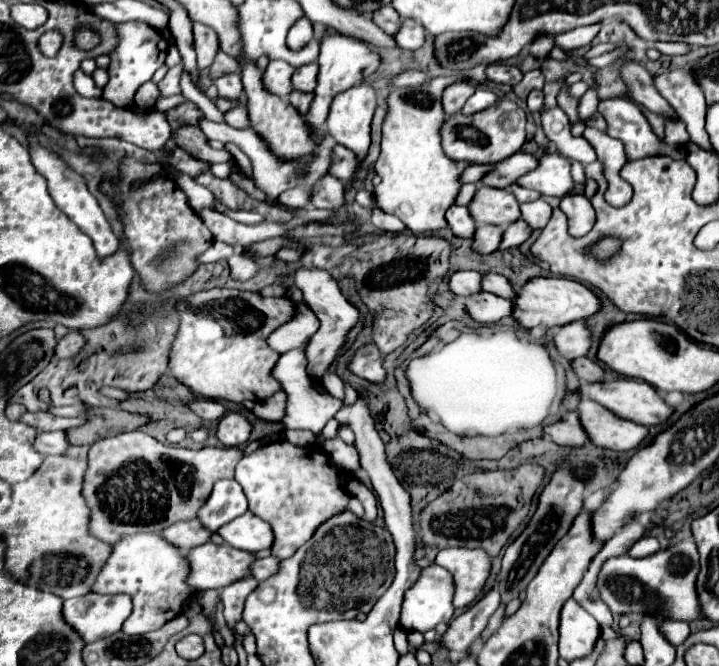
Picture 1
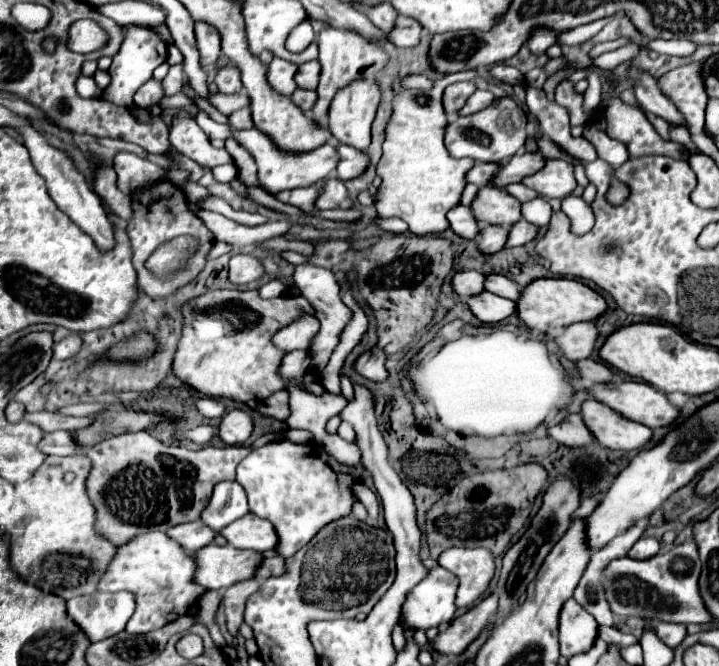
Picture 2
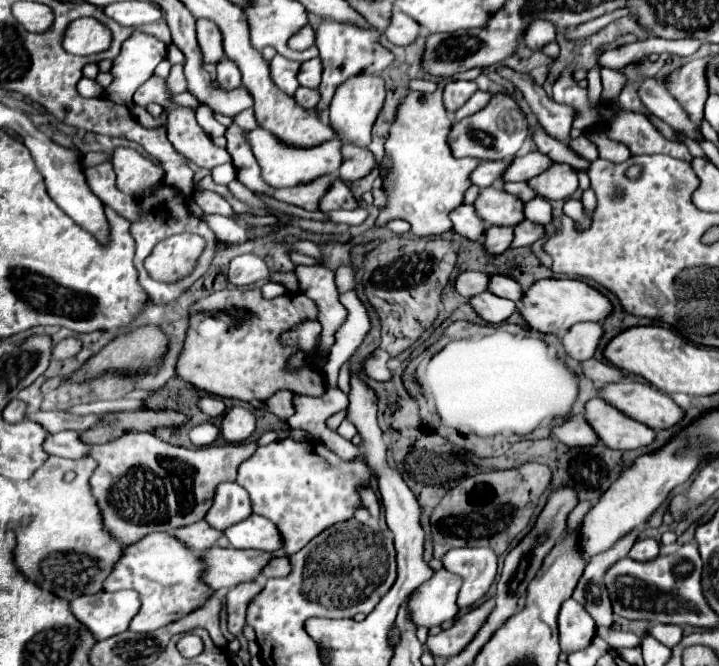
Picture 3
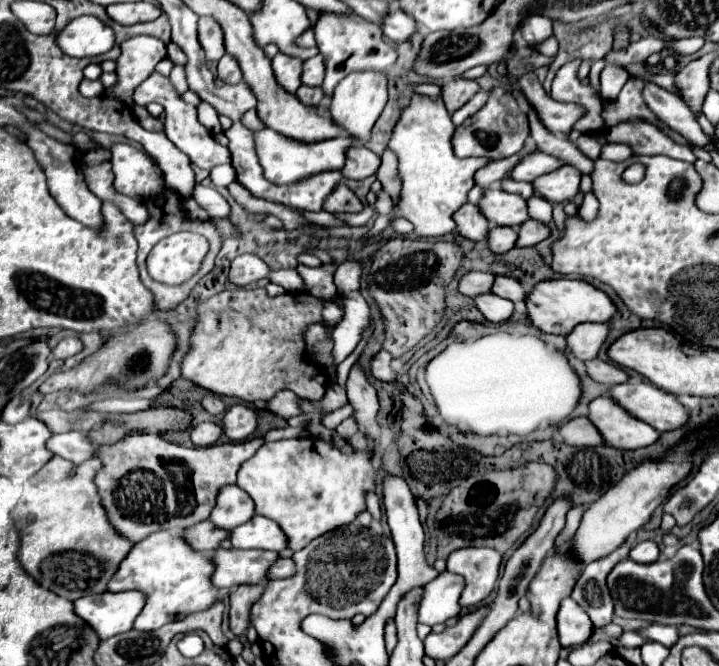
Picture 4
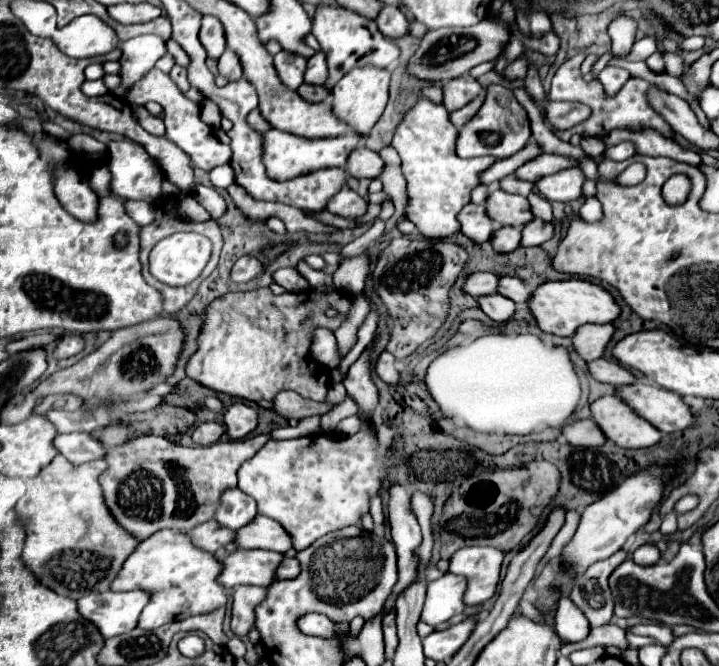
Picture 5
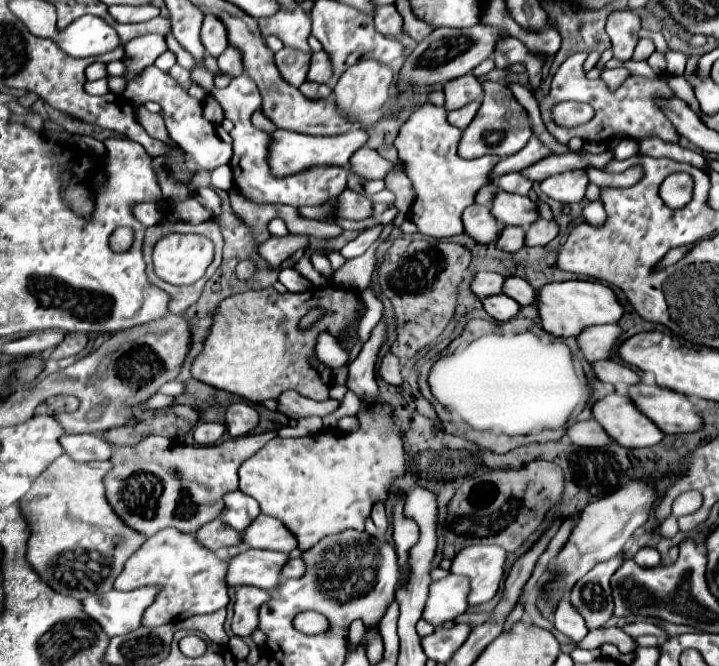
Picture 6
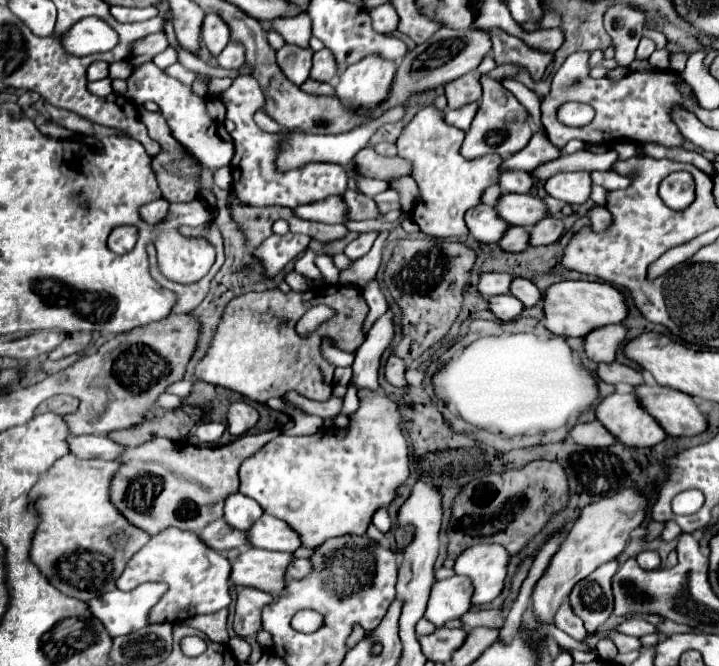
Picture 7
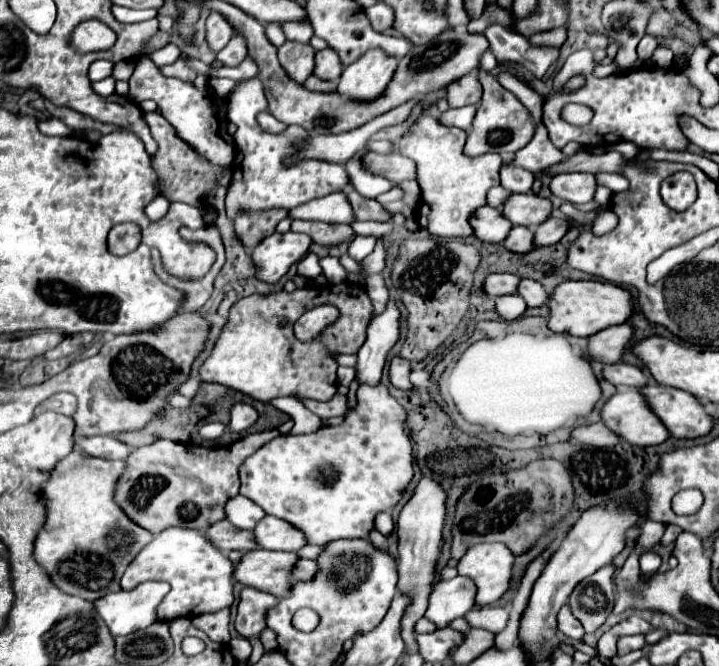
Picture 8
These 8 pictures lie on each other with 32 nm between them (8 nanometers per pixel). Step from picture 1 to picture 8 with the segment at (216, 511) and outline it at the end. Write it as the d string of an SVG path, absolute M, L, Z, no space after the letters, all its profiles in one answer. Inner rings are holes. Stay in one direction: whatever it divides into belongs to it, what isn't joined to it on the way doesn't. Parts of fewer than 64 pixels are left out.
M240 494L226 502L226 520L242 530L252 530L264 514L266 512L260 506L256 506L256 502Z

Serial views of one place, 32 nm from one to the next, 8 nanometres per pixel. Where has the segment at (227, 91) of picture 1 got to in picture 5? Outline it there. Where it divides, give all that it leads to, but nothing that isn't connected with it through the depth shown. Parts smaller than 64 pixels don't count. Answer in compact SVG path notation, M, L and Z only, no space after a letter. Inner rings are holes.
M226 50L220 60L218 60L218 72L220 76L224 76L228 82L236 82L242 78L242 66L240 66L240 60L234 52Z

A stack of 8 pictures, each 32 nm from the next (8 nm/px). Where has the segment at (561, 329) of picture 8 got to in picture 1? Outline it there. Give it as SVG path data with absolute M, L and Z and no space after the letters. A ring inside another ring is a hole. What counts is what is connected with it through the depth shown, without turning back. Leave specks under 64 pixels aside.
M544 276L530 278L516 292L516 298L512 302L514 302L512 316L518 320L518 324L522 324L528 330L532 328L552 330L568 322L592 316L596 310L600 310L600 300L584 284L568 278L544 278Z

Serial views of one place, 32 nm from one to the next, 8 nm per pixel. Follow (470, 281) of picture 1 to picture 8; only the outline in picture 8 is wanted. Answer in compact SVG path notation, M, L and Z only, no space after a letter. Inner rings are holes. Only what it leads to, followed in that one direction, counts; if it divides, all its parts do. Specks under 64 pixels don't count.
M488 274L484 278L482 288L490 298L502 296L502 294L514 294L518 280L520 276L514 276L514 274Z

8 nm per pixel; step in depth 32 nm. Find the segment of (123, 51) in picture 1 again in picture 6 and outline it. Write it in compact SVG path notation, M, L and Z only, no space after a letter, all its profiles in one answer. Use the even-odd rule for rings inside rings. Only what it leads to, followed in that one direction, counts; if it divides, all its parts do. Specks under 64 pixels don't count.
M138 36L130 42L126 42L124 44L124 58L122 58L122 62L126 66L124 80L130 82L136 76L140 76L166 50L168 50L166 40L162 36Z

